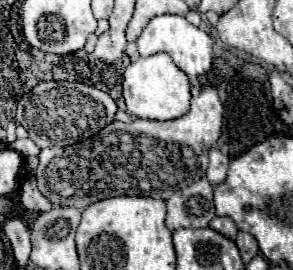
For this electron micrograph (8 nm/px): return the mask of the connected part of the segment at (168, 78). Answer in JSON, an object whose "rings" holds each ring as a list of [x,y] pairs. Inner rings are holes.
{"rings":[[[164,52],[140,58],[132,62],[124,70],[122,92],[126,100],[126,108],[136,118],[148,120],[174,120],[184,116],[190,110],[190,82],[188,76],[172,62],[172,58]]]}

